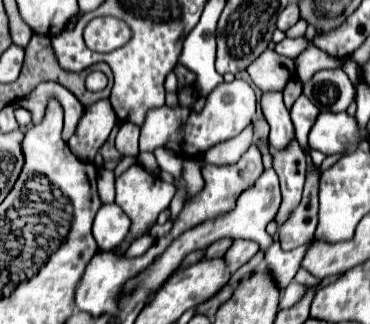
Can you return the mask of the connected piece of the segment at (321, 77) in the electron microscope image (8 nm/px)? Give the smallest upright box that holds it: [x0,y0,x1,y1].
[302,70,354,112]

